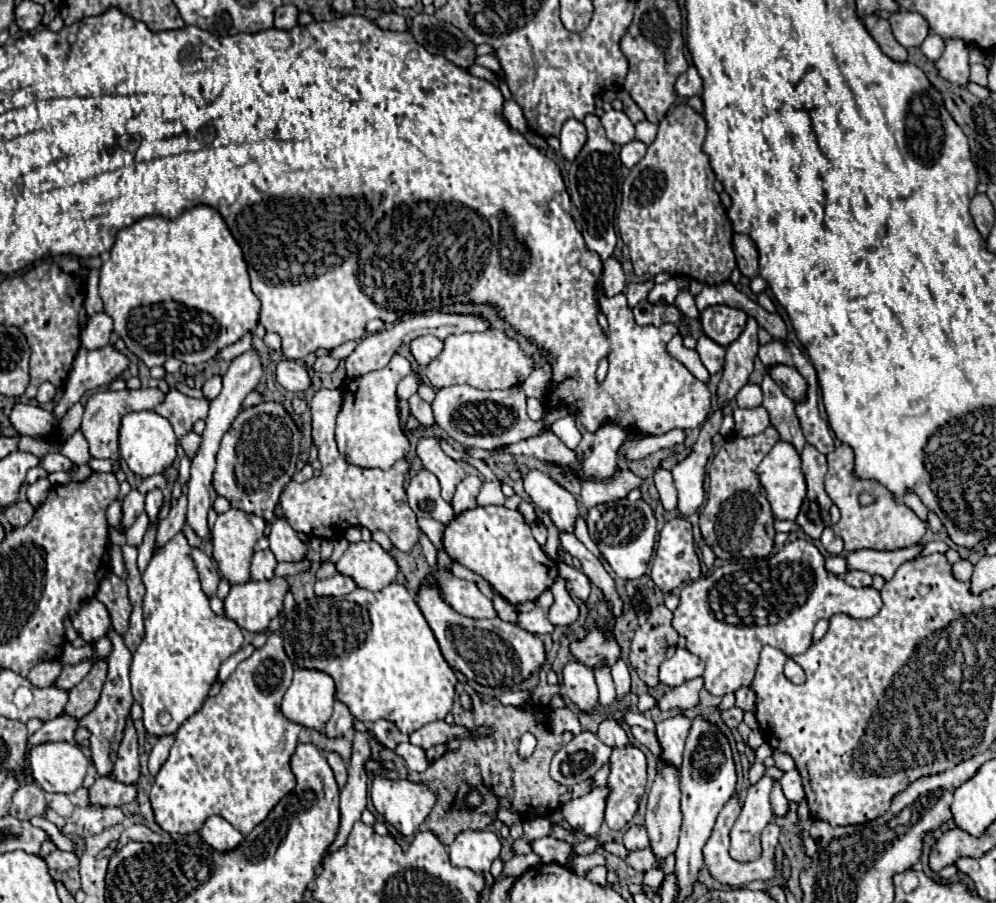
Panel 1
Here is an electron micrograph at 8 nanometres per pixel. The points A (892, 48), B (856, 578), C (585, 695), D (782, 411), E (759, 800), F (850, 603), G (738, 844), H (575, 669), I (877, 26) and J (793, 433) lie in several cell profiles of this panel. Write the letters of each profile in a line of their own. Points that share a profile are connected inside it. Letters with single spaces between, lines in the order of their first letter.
A I
B
C H
D J
E G
F

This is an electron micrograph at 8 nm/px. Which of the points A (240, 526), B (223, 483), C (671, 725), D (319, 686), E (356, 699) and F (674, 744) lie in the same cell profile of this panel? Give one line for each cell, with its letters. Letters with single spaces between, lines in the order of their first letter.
A
B
C F
D
E

